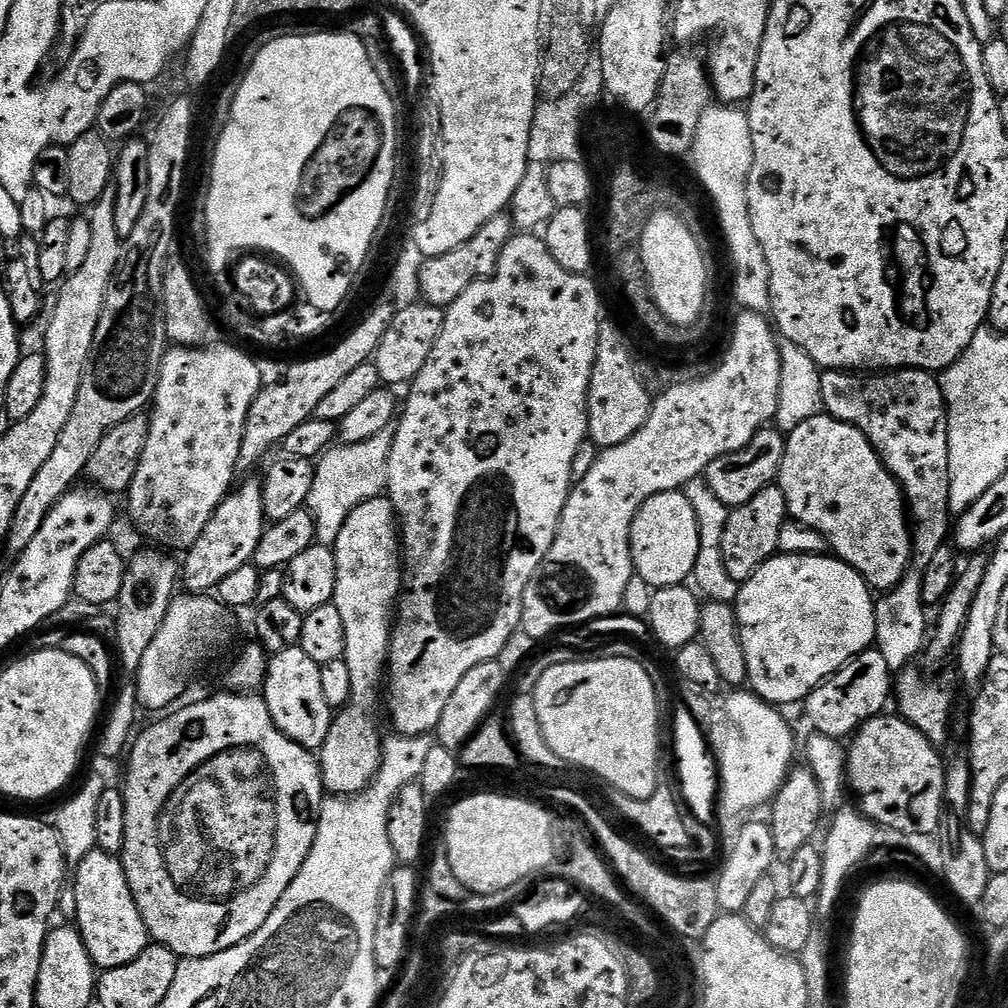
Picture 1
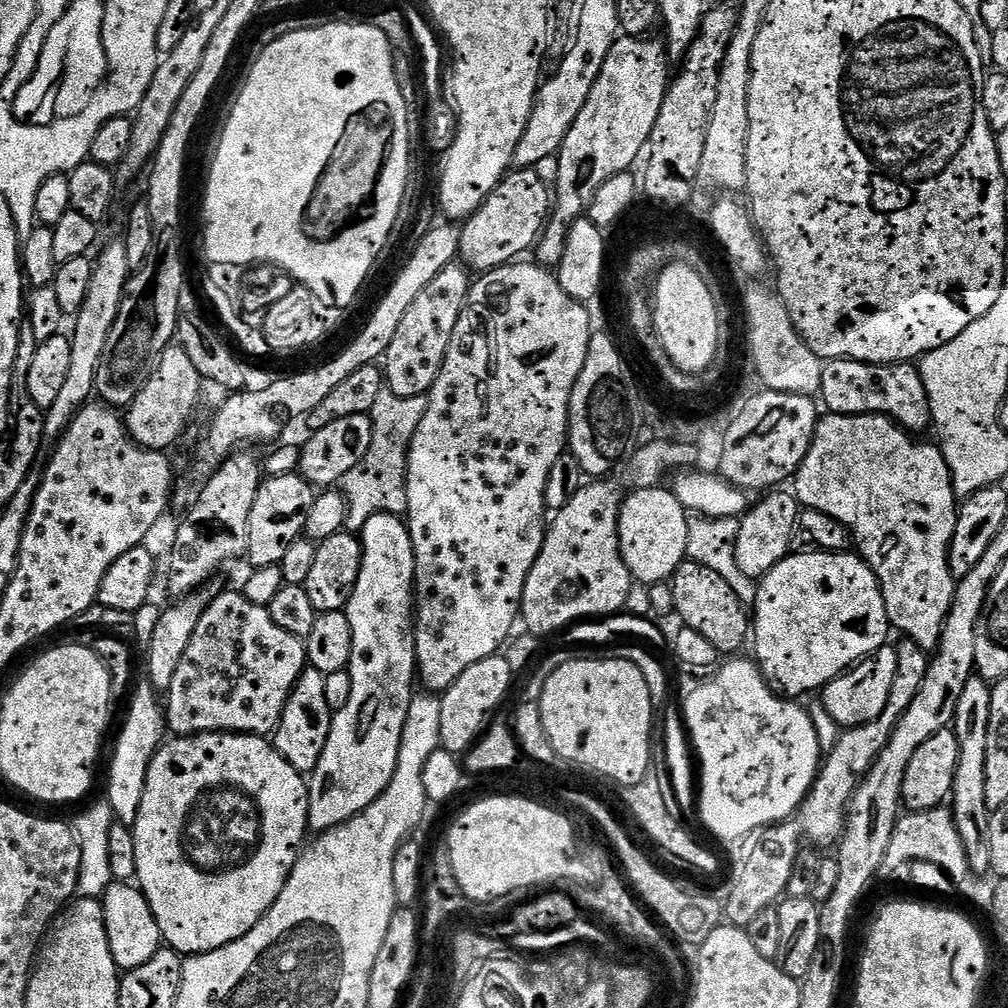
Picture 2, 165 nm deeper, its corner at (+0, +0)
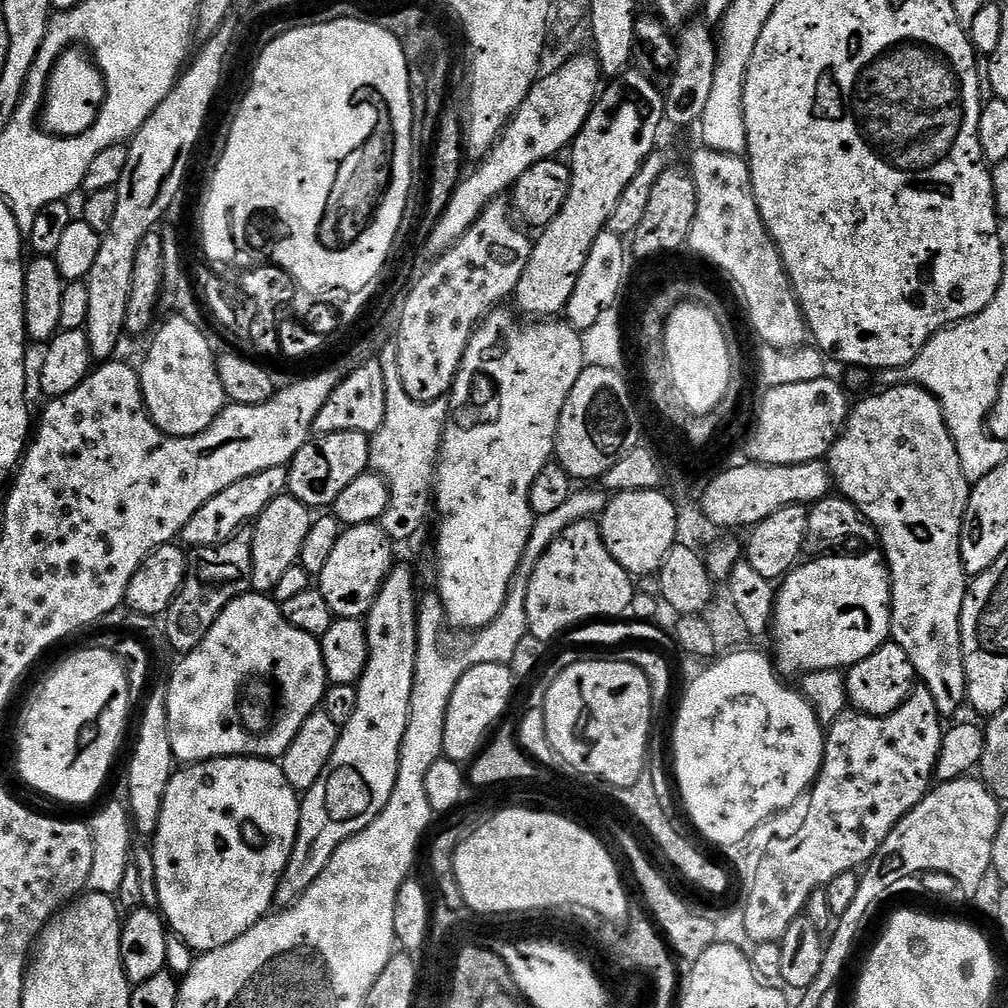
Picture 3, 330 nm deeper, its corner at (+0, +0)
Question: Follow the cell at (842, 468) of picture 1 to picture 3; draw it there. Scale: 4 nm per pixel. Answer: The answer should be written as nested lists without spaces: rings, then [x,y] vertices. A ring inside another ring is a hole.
[[[897,383],[896,388],[888,388],[881,396],[868,396],[865,400],[860,400],[851,405],[848,413],[848,421],[844,424],[844,431],[837,436],[829,450],[826,463],[828,471],[832,474],[832,483],[838,489],[839,495],[848,500],[858,511],[863,514],[868,523],[876,527],[879,547],[882,549],[883,559],[890,577],[890,587],[892,590],[892,631],[891,639],[910,658],[914,666],[919,683],[934,698],[934,706],[938,706],[941,717],[952,716],[960,707],[965,707],[968,698],[968,683],[966,682],[966,670],[964,669],[964,651],[962,650],[962,638],[960,637],[960,615],[964,605],[964,596],[968,593],[970,583],[969,577],[962,566],[960,557],[960,526],[964,519],[964,511],[968,505],[968,494],[970,482],[962,470],[962,462],[958,458],[958,450],[952,441],[950,430],[944,421],[944,412],[940,409],[940,403],[922,386],[915,384]]]

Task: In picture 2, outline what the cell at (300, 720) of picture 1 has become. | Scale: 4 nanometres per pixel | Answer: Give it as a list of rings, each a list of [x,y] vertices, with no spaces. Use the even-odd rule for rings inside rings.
[[[311,666],[305,667],[282,710],[280,725],[274,733],[274,746],[278,754],[282,754],[282,758],[294,766],[294,770],[311,774],[318,766],[318,758],[322,758],[322,750],[326,750],[326,738],[330,738],[333,715],[326,703],[324,675]]]

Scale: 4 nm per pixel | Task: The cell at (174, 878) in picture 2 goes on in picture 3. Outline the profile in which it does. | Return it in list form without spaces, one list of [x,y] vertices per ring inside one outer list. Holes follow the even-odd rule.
[[[220,756],[172,773],[150,849],[157,875],[159,911],[167,927],[191,949],[203,954],[226,946],[269,915],[280,875],[286,870],[300,829],[300,802],[301,797],[272,758]]]

